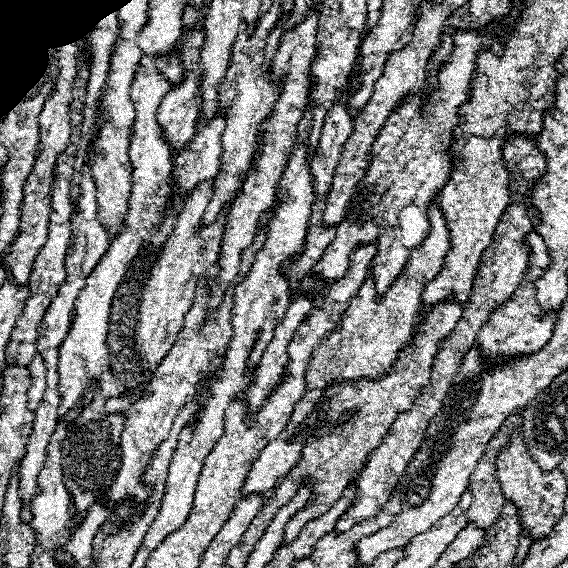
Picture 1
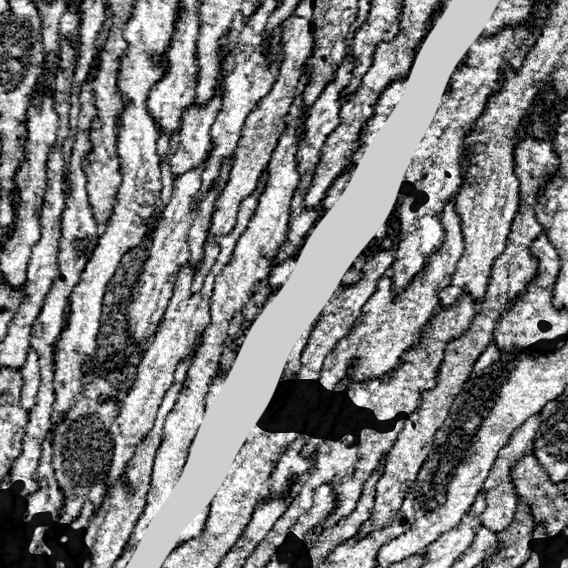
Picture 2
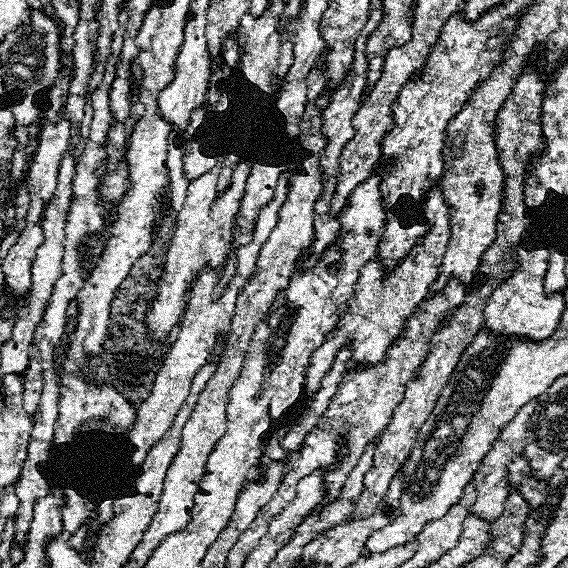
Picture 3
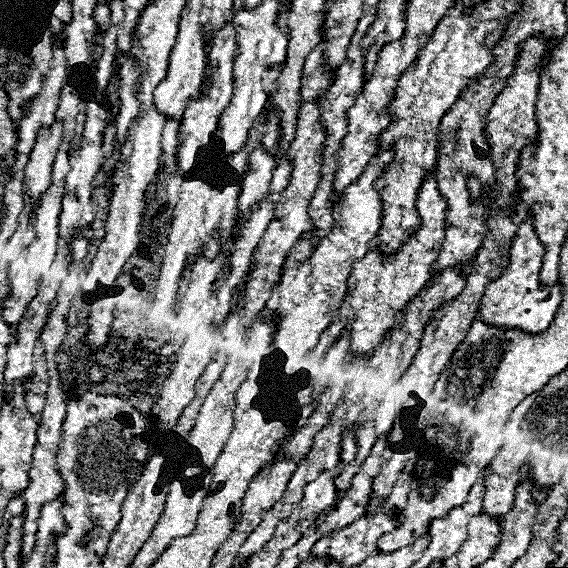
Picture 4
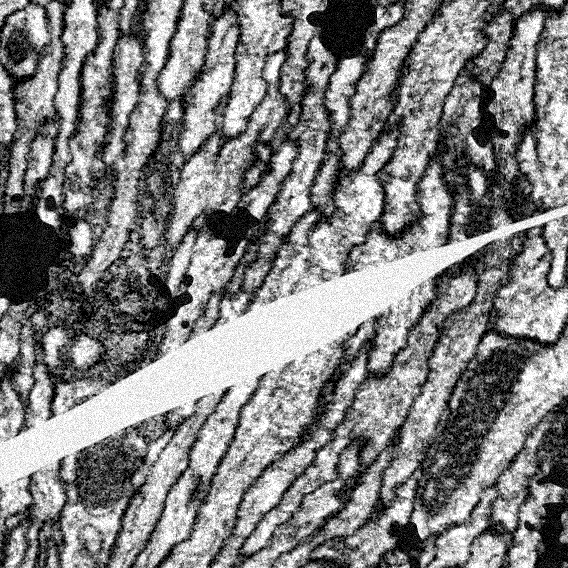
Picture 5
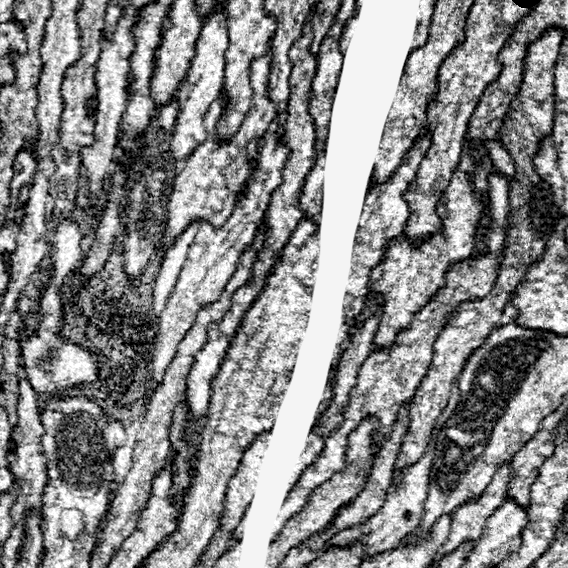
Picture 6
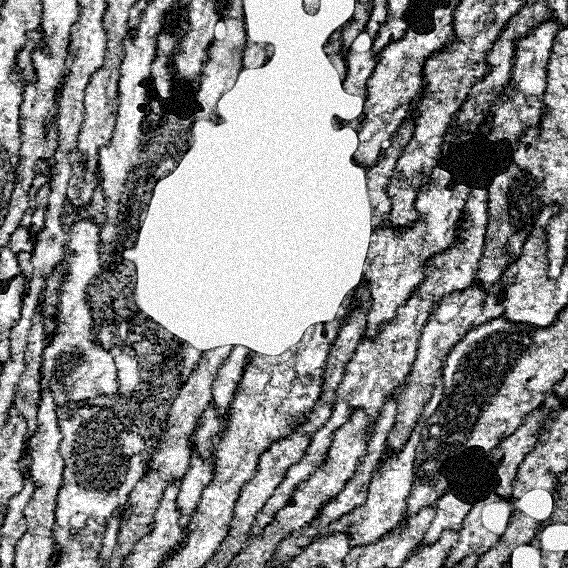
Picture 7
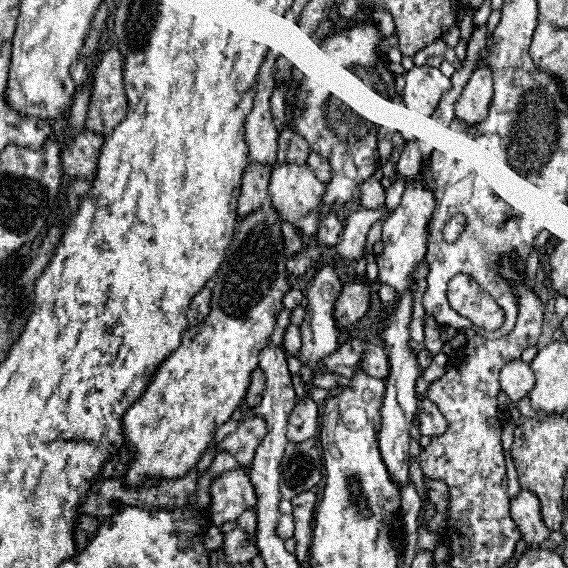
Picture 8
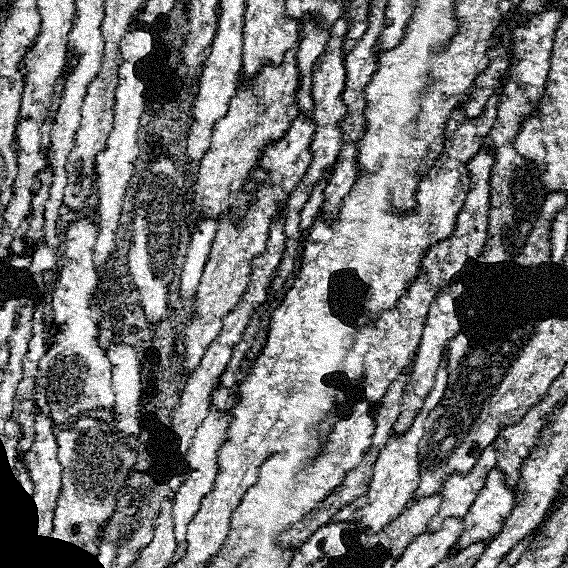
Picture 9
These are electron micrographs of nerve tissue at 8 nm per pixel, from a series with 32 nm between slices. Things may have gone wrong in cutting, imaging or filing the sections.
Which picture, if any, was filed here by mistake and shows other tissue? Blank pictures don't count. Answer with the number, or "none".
8

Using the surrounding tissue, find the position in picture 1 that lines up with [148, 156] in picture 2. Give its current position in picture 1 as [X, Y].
[159, 163]

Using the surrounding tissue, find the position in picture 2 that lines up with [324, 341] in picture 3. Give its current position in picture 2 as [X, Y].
[336, 348]

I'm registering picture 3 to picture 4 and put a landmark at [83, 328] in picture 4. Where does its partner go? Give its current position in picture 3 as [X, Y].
[77, 326]

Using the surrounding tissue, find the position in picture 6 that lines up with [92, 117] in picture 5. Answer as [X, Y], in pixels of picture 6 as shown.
[77, 127]

